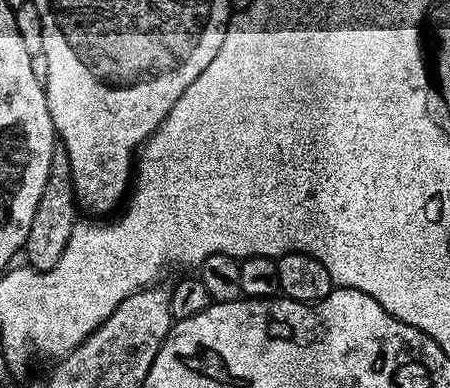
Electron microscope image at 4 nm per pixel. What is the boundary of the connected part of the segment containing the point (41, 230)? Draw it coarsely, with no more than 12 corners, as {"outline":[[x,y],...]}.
{"outline":[[57,144],[23,252],[52,269],[78,220],[70,155]]}

